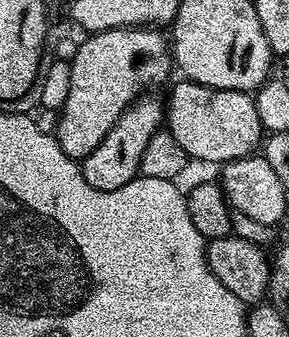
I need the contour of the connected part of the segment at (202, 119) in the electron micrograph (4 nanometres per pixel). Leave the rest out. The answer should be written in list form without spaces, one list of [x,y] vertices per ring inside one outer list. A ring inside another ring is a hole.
[[[185,79],[179,82],[179,85],[170,93],[170,105],[168,101],[165,106],[164,125],[172,135],[172,139],[176,139],[180,147],[184,147],[187,158],[194,160],[195,157],[198,161],[225,163],[241,157],[249,157],[257,150],[254,149],[257,145],[259,148],[264,137],[264,130],[258,114],[258,102],[249,92],[240,89],[208,89],[204,85]]]

